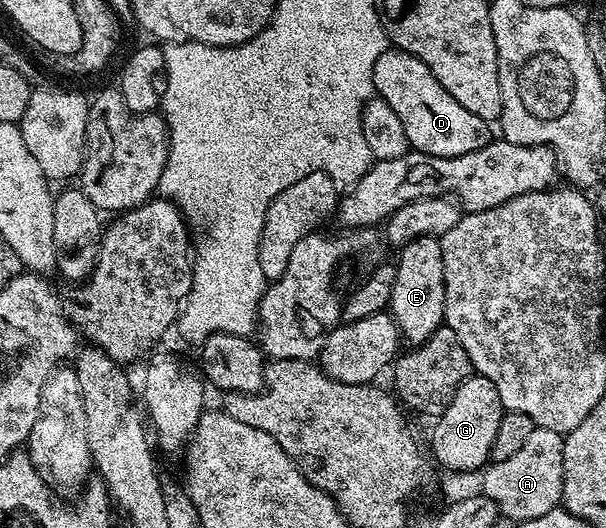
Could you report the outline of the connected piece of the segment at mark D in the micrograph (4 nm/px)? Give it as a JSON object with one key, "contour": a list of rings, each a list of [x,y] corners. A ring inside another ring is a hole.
{"contour":[[[389,47],[378,62],[374,62],[372,87],[375,95],[390,102],[390,110],[402,118],[406,138],[415,151],[431,156],[461,156],[490,143],[489,121],[478,118],[478,114],[470,114],[470,110],[457,102],[414,54]]]}

